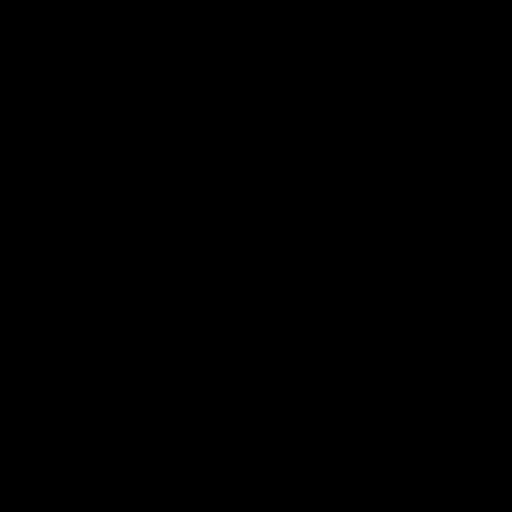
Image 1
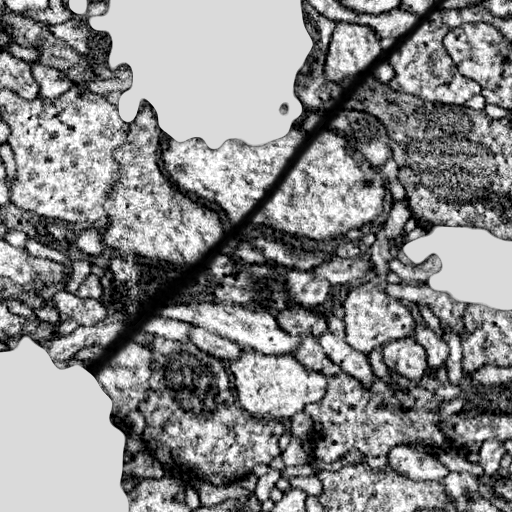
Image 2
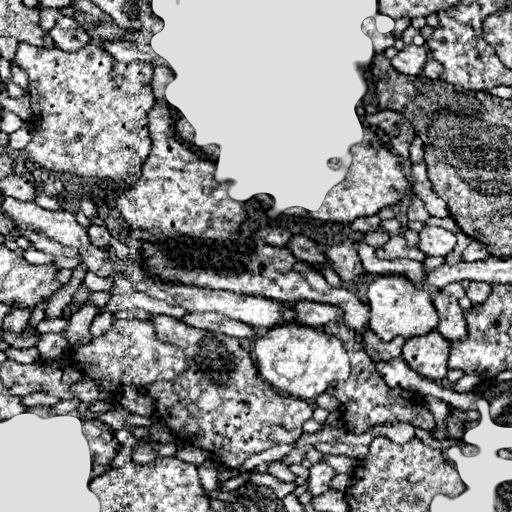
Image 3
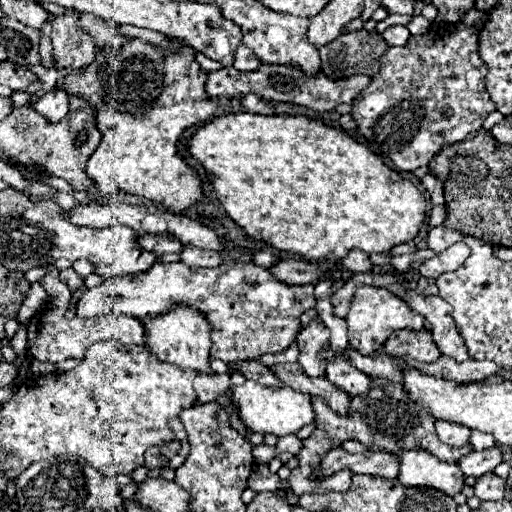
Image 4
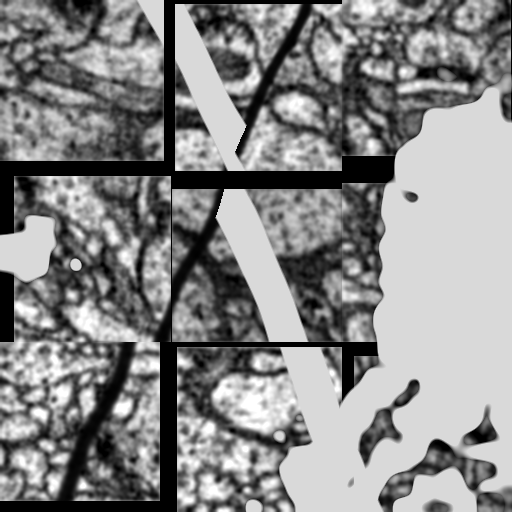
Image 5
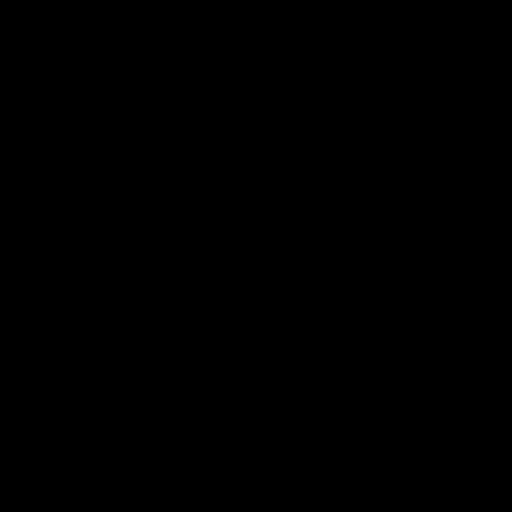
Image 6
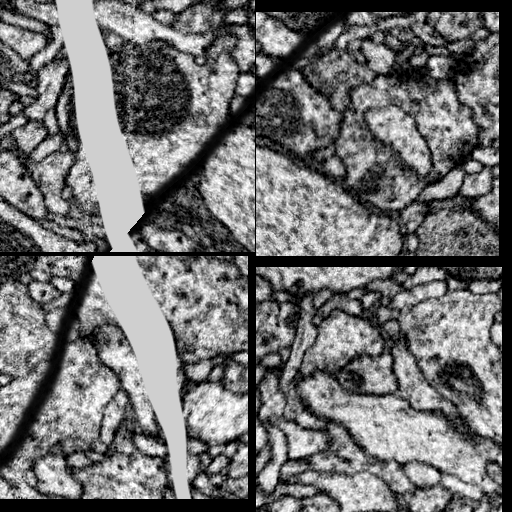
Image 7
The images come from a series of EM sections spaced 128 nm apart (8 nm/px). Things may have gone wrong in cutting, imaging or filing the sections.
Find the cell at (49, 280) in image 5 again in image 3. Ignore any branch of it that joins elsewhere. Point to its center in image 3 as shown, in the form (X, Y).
(15, 186)

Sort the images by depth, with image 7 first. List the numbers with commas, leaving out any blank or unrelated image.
7, 4, 2, 3, 5

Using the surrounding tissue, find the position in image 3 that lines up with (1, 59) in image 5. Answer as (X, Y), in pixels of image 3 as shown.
(46, 6)

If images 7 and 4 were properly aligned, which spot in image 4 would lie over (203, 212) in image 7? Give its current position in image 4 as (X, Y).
(221, 217)

